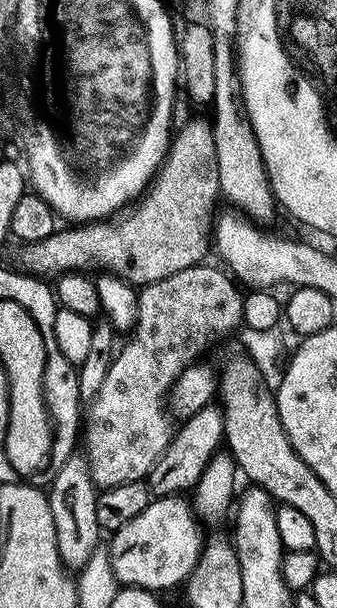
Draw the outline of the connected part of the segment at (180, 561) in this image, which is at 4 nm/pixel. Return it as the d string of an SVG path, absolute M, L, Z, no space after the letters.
M180 496L153 497L150 505L134 520L122 524L111 535L112 543L106 546L108 563L121 587L161 592L171 586L184 584L191 576L200 552L205 545L205 535L200 535L201 523L193 507Z

